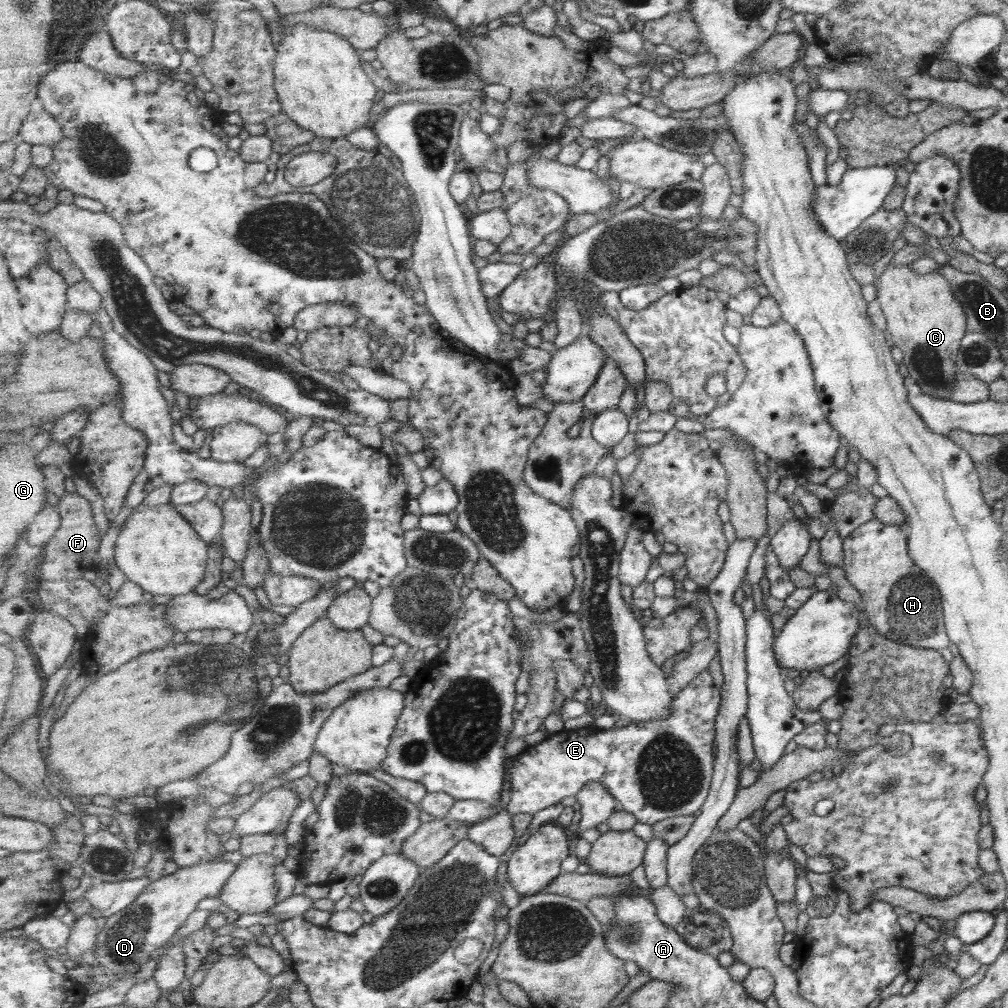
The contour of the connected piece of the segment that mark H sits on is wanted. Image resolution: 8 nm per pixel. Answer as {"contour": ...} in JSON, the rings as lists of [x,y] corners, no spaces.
{"contour":[[[873,518],[855,528],[843,542],[844,560],[842,568],[852,586],[860,593],[862,613],[878,634],[890,640],[918,648],[940,651],[948,648],[951,640],[945,631],[941,594],[932,579],[910,558],[907,549],[907,533],[899,525],[884,524]]]}

